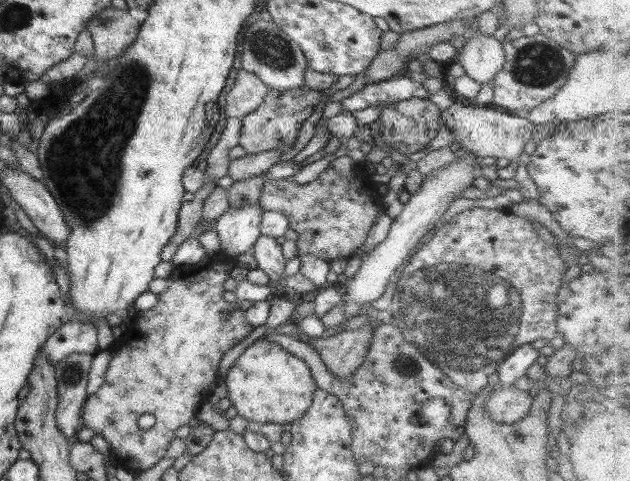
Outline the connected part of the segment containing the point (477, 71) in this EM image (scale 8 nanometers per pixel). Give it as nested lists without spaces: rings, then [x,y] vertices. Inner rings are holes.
[[[476,21],[465,37],[465,45],[458,51],[456,61],[470,79],[492,85],[492,80],[506,63],[504,47],[494,36],[483,35]]]

